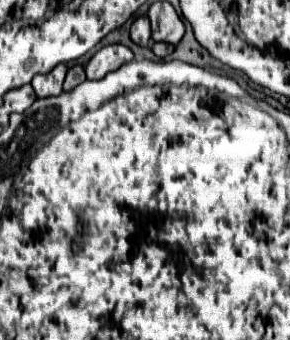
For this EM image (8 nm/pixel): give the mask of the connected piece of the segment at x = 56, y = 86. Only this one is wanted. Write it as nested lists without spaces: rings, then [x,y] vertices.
[[[58,64],[54,70],[50,70],[50,74],[42,74],[38,78],[34,78],[32,86],[34,86],[38,98],[62,94],[62,82],[64,82],[66,70],[68,70],[66,64]]]

